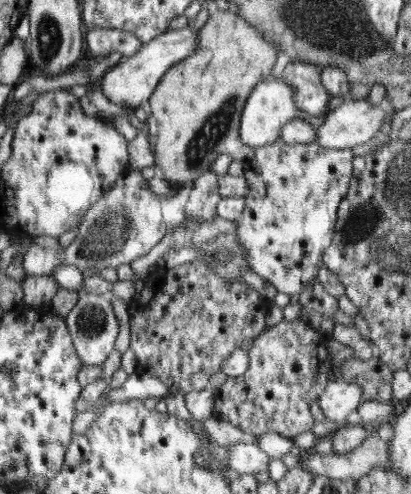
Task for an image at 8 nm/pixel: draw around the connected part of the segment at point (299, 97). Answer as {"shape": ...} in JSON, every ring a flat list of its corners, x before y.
{"shape":[[292,60,282,70,282,78,294,86,293,104,299,112,307,112,309,116,328,113,328,105,334,97,322,82,321,69,314,63]]}

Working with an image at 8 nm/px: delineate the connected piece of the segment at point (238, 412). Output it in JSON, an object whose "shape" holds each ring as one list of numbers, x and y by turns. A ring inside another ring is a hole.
{"shape":[[283,320,267,327,266,332,258,335,247,348,250,360,248,369,240,376,228,377,215,392,213,415,256,437,274,432,279,436,294,439,297,435,311,431,314,418,310,414,308,404,320,392,325,392,324,386,328,376,328,354,324,346,326,338,302,320],[320,340,322,354,316,352]]}

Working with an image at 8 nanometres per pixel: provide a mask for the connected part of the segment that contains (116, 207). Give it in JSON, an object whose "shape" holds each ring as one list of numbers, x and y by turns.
{"shape":[[136,167,118,178,110,192,82,217,75,240,64,249,64,264,72,264,81,272,96,270,98,274,104,268,117,269,122,264,130,264,157,246,167,234,166,223,162,220,160,199,148,187,148,182]]}

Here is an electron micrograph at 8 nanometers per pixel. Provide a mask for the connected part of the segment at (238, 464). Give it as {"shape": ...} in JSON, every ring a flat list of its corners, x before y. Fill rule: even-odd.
{"shape":[[234,444,229,446,229,468,234,470,237,476,246,474,254,476,266,475,268,456,254,444]]}

